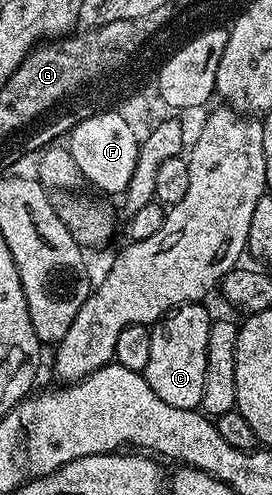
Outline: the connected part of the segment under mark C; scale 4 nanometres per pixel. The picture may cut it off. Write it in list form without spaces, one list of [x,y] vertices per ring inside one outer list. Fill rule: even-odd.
[[[204,303],[179,304],[151,328],[151,354],[143,373],[145,381],[167,406],[200,409],[203,378],[207,378],[207,334],[213,320]]]

